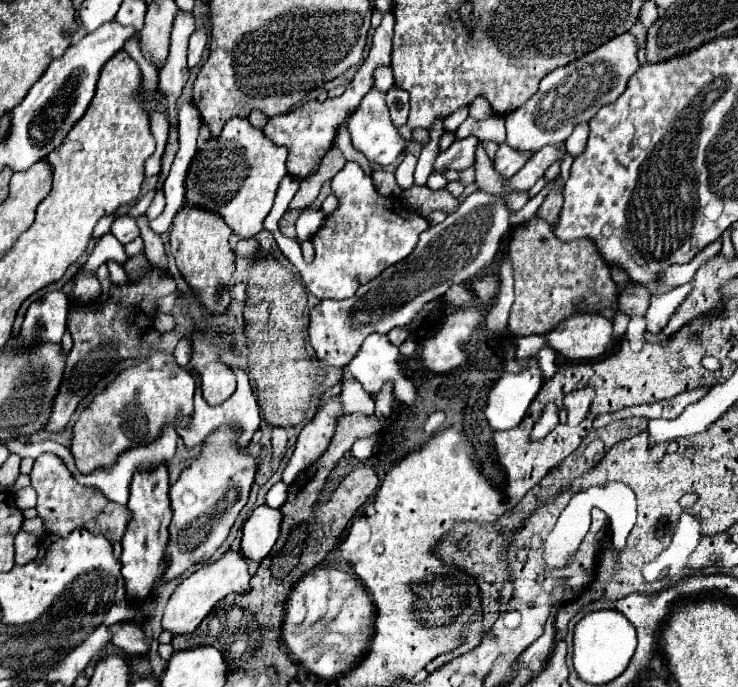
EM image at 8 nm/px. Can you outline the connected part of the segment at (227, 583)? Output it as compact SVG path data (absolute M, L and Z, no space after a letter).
M226 552L220 560L202 566L176 586L174 594L166 604L162 628L172 634L192 634L200 626L200 622L208 616L208 612L216 606L218 600L222 600L230 592L242 594L246 590L250 590L250 574L246 570L246 560L242 558L240 552Z

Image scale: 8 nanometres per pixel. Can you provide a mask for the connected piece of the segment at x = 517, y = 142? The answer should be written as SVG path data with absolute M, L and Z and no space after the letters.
M630 32L606 42L594 52L574 60L574 64L552 70L538 92L520 108L506 114L506 144L516 152L538 152L544 146L566 142L574 126L588 122L598 108L614 102L626 88L628 78L640 68L636 60L638 46Z

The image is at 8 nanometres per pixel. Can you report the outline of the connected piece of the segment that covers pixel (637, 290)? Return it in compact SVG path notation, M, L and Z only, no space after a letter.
M610 266L612 280L620 288L618 308L624 310L628 316L644 316L648 308L648 288L644 284L634 284L628 274L620 266Z

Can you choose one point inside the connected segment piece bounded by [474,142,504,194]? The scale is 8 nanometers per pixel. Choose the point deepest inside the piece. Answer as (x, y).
(487, 179)

